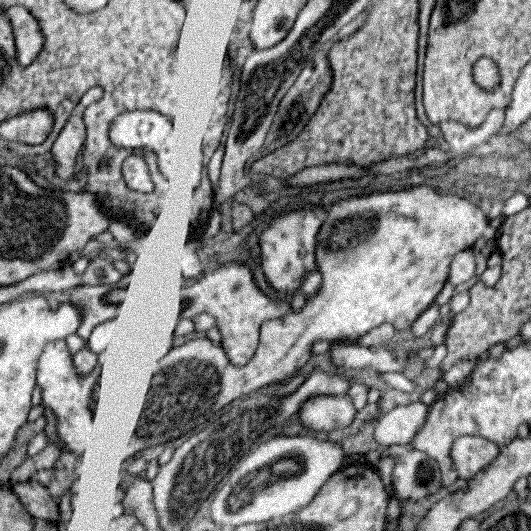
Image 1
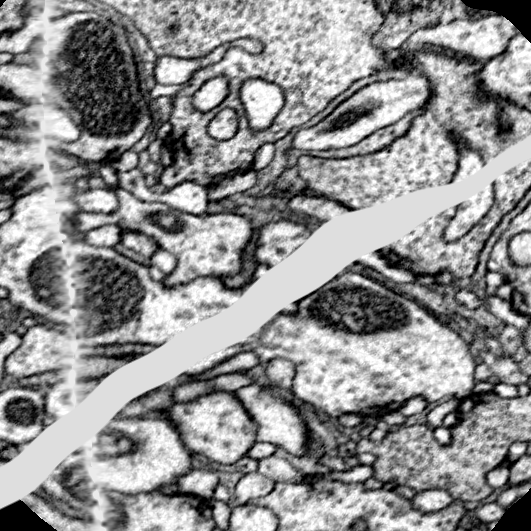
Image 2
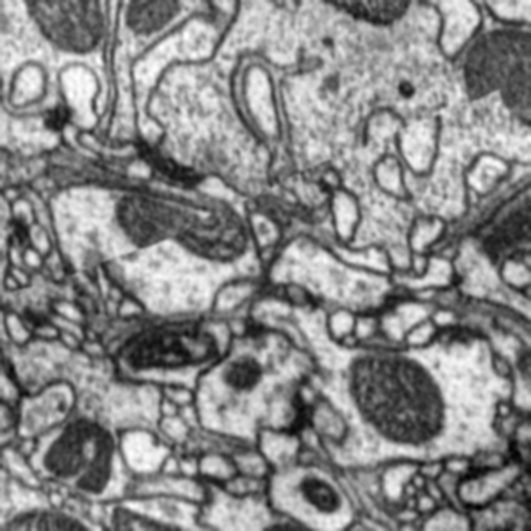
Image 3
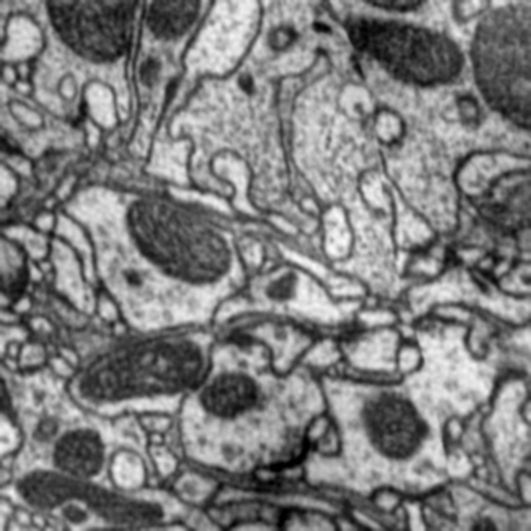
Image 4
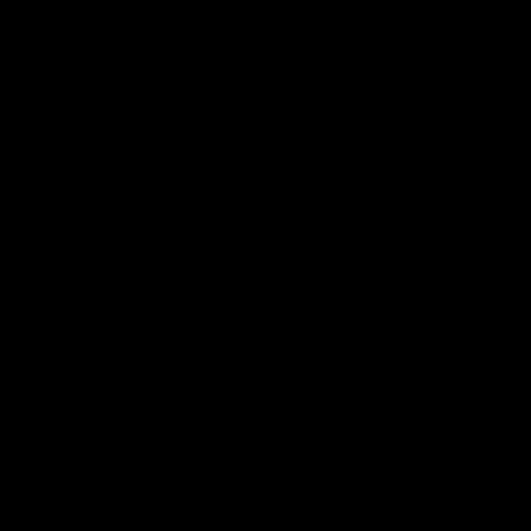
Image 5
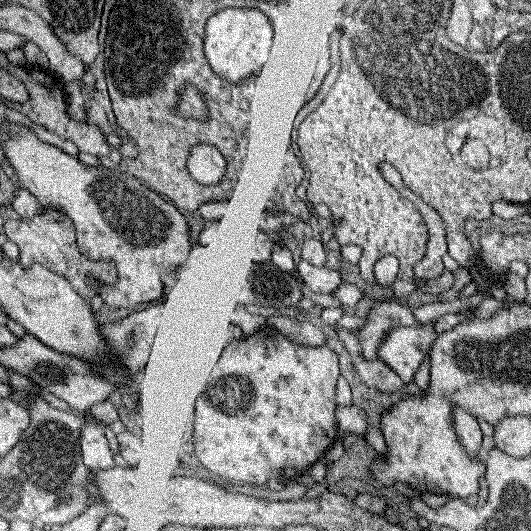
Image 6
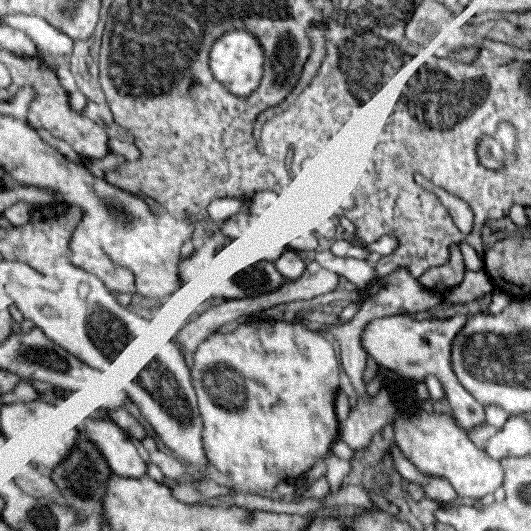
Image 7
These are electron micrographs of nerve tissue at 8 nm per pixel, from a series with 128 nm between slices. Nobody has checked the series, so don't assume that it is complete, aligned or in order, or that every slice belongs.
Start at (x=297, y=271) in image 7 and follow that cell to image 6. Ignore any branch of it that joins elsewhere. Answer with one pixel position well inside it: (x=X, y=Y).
(x=282, y=258)

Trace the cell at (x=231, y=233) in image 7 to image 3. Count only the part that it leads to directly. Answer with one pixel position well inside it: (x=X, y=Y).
(x=267, y=231)

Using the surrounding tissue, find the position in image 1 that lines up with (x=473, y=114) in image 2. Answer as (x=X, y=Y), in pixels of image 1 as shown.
(x=348, y=16)

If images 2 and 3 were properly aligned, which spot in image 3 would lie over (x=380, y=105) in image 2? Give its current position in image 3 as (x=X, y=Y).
(x=252, y=73)

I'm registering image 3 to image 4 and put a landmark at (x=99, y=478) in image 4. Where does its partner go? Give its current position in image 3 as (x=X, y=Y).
(x=110, y=457)

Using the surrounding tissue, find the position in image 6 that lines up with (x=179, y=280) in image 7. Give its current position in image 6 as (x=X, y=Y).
(x=149, y=284)

